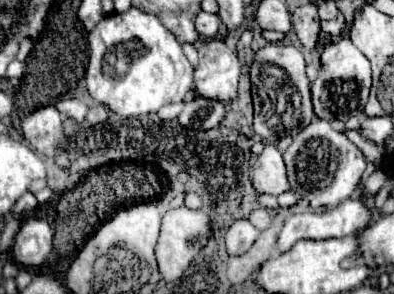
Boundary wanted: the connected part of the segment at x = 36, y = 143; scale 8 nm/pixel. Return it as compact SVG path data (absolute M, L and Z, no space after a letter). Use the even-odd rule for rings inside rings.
M54 105L36 109L22 121L24 139L44 157L54 157L64 139L62 117Z

